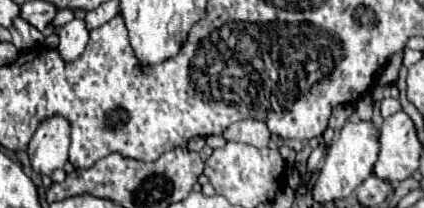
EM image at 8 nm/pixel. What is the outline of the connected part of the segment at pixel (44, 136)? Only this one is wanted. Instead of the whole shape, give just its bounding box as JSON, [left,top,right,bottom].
[29,116,69,176]

